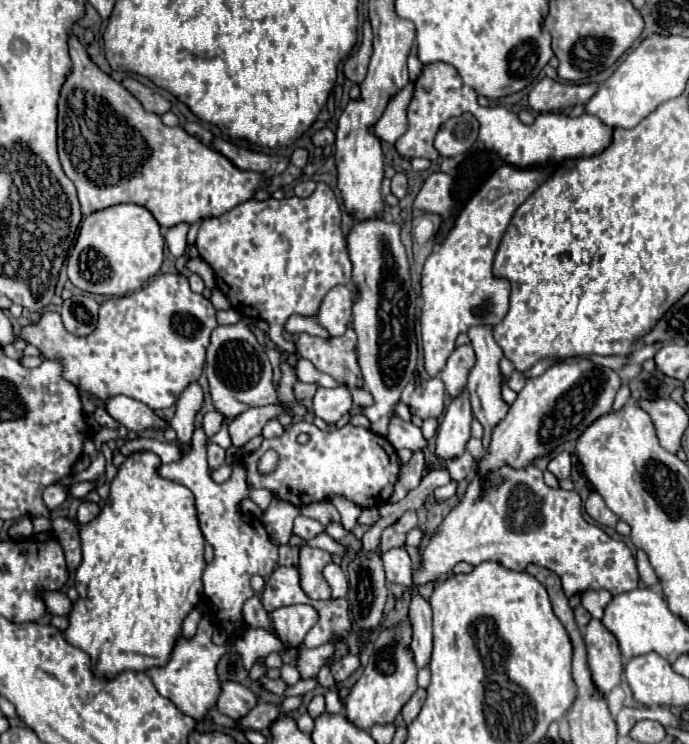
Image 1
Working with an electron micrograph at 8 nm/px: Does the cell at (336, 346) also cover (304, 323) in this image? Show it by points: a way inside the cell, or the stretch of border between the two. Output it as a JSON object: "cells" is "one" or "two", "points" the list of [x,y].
{"cells":"two","points":[[296,336],[305,332],[308,332],[310,335],[315,336],[329,336]]}

